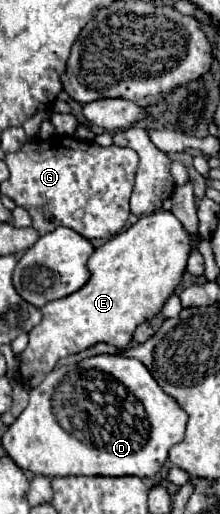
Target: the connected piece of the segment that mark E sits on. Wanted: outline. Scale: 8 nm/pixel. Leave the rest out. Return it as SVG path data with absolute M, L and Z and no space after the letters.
M165 210L141 216L133 226L129 226L115 238L107 240L105 244L101 244L87 260L87 268L91 274L89 282L81 290L77 290L65 298L47 302L41 308L43 320L39 326L35 326L31 330L29 346L23 350L23 354L17 356L21 384L25 384L27 388L39 386L41 380L45 378L45 374L55 368L59 358L83 352L85 348L89 348L97 342L109 342L109 344L117 346L119 350L123 350L131 342L135 328L143 322L155 318L159 314L159 310L163 308L163 302L173 294L173 290L179 284L183 270L187 266L189 250L191 250L191 242L189 242L187 232L183 230L181 222L171 212L165 212Z

